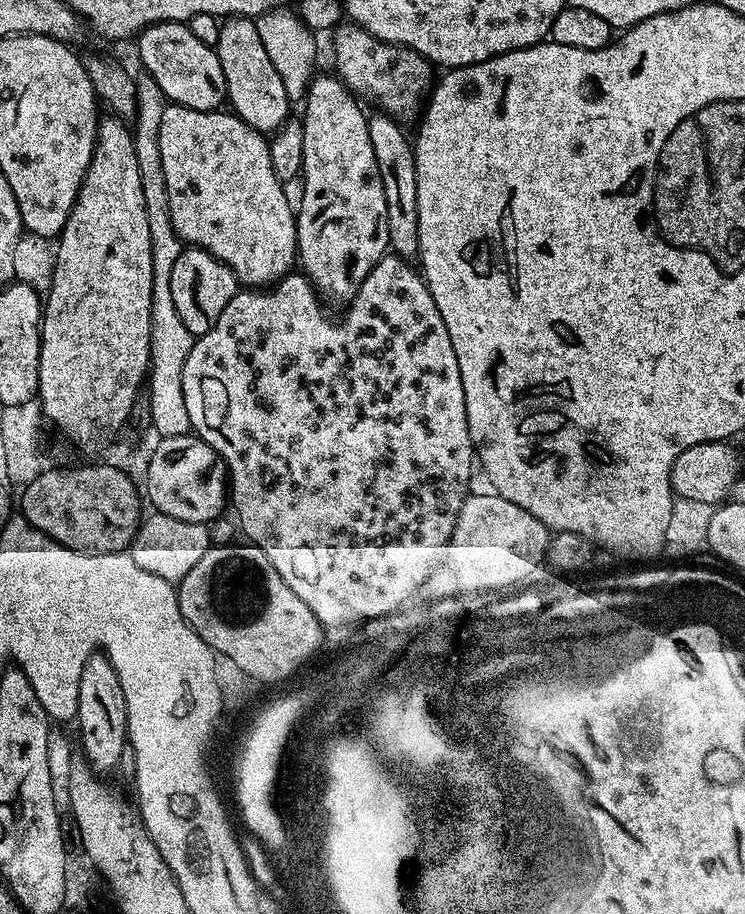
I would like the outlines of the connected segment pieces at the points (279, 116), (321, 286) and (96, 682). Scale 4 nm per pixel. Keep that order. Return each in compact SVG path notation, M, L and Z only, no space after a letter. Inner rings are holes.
M233 16L220 24L220 33L215 45L216 57L220 60L222 74L228 87L227 103L231 111L245 120L252 128L265 134L276 132L289 119L290 101L282 78L279 77L262 44L255 19Z
M313 75L311 83L307 85L307 91L304 93L302 99L302 106L304 106L304 116L302 115L304 126L302 130L302 158L304 159L302 181L304 180L304 193L301 194L300 204L298 200L298 207L295 209L296 251L298 253L299 267L304 267L301 268L303 275L307 276L321 301L327 302L329 305L340 304L339 306L347 306L351 304L352 299L358 294L362 282L366 282L370 270L374 270L377 262L389 251L388 227L386 226L386 194L382 191L382 177L378 175L378 158L374 158L374 146L370 146L368 116L366 112L360 109L362 107L361 101L349 92L348 87L340 79L339 75L331 75Z
M102 652L93 653L82 670L76 724L80 726L82 748L89 767L100 774L110 771L119 762L123 752L126 752L128 707L117 671Z

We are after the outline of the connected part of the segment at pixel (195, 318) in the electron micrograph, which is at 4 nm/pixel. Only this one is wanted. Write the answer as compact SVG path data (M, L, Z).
M188 246L178 254L178 262L174 262L174 271L170 274L170 298L174 310L178 310L178 318L182 318L182 323L193 338L212 329L222 310L226 310L226 302L230 302L237 291L238 281L230 266L206 250Z

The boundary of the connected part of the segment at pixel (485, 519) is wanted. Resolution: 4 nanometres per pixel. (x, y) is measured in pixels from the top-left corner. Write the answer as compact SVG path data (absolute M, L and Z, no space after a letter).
M476 494L469 495L468 499L465 500L462 510L460 511L460 517L458 522L454 526L454 534L452 535L452 542L444 549L443 556L440 557L440 563L437 564L436 569L430 575L428 580L424 583L423 591L429 592L429 597L439 598L442 596L460 596L463 592L500 592L505 590L504 588L512 588L515 584L523 582L527 576L532 576L536 572L536 567L541 563L545 563L548 555L548 546L550 541L550 530L542 521L538 518L534 518L534 514L530 514L526 510L522 510L522 506L514 506L514 502L510 502L506 498L497 496L495 494L489 494L489 496L476 496Z

